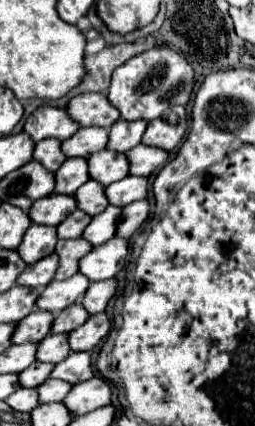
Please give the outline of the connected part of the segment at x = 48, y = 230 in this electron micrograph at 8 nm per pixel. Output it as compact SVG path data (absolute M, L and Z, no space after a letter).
M34 223L24 233L24 239L18 247L18 253L30 265L30 263L36 263L42 257L48 257L50 253L54 253L56 241L58 241L56 227L50 227L50 225L44 227L44 225Z

